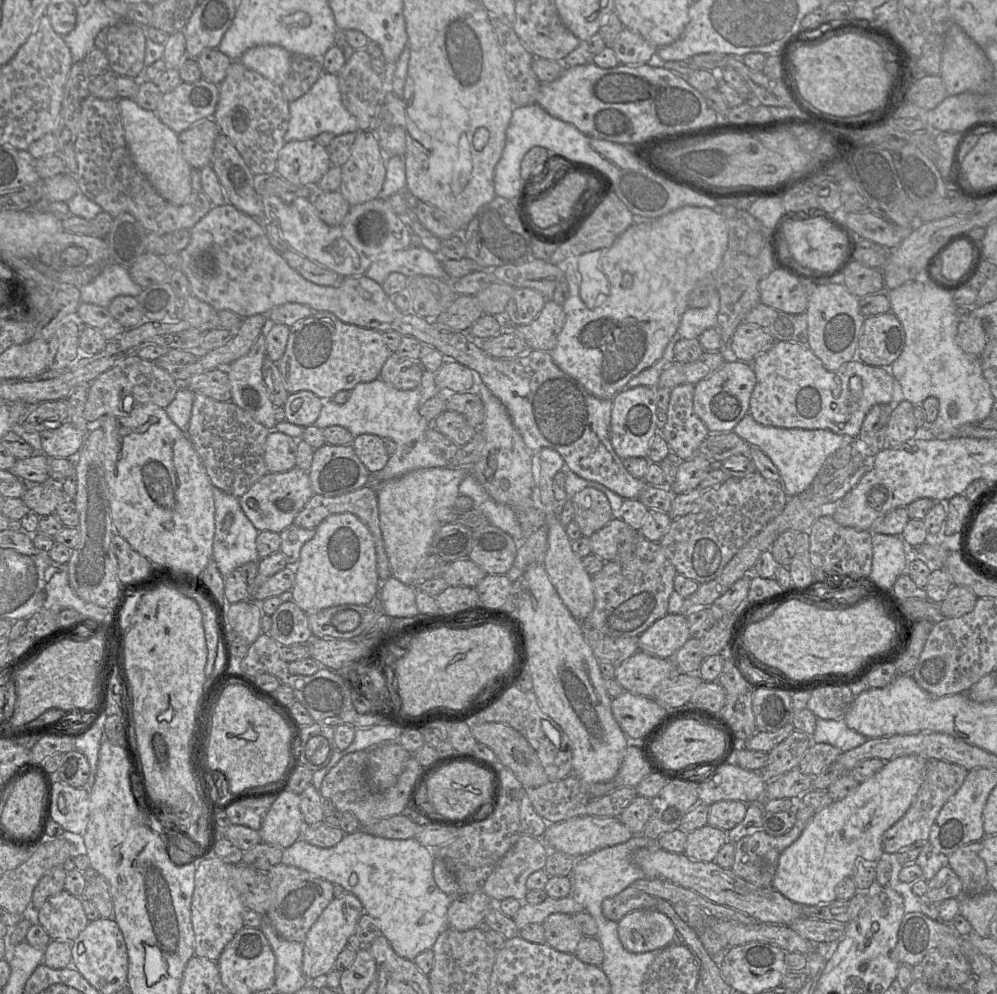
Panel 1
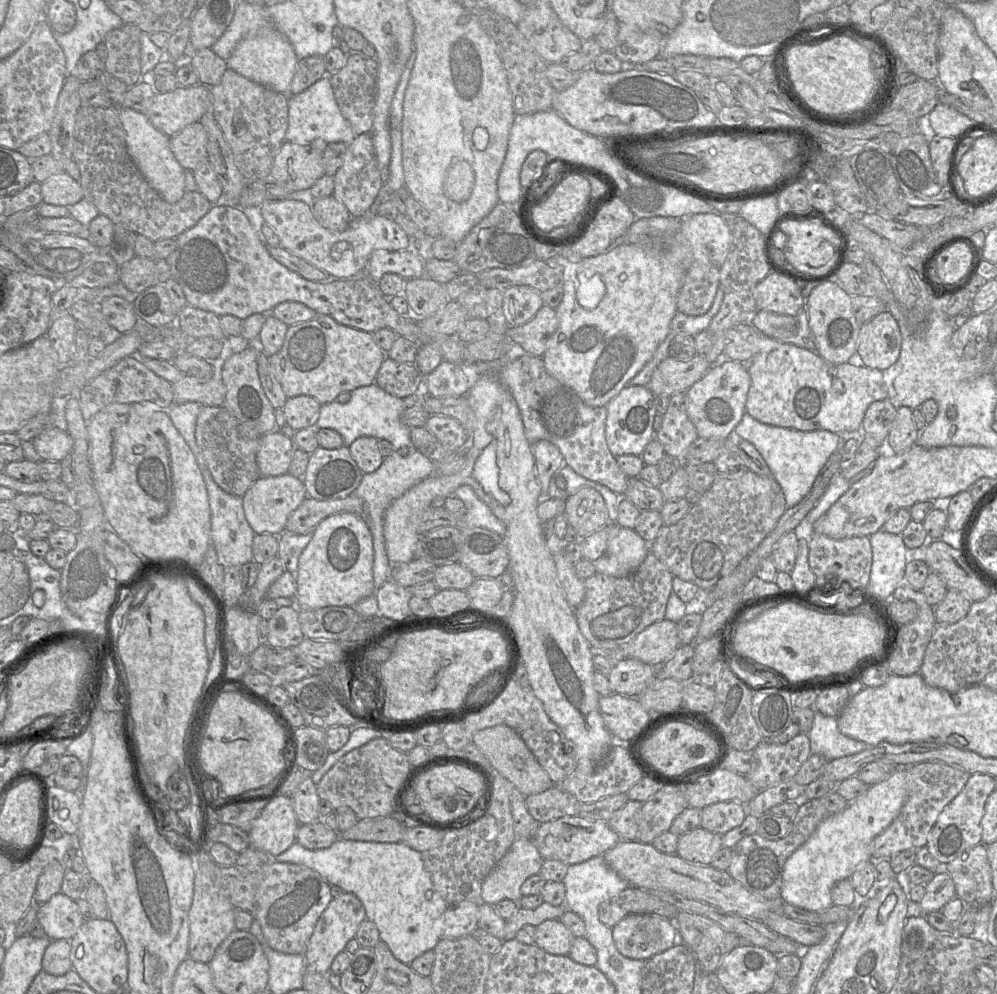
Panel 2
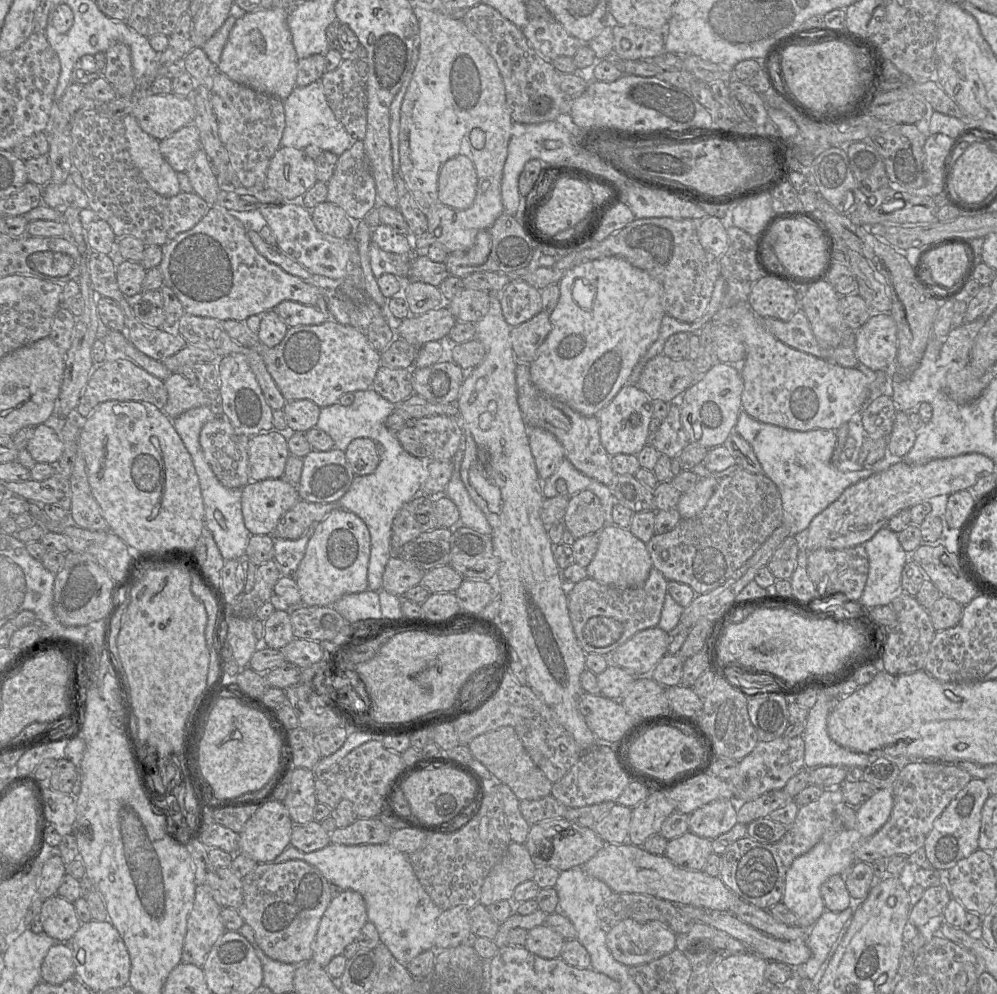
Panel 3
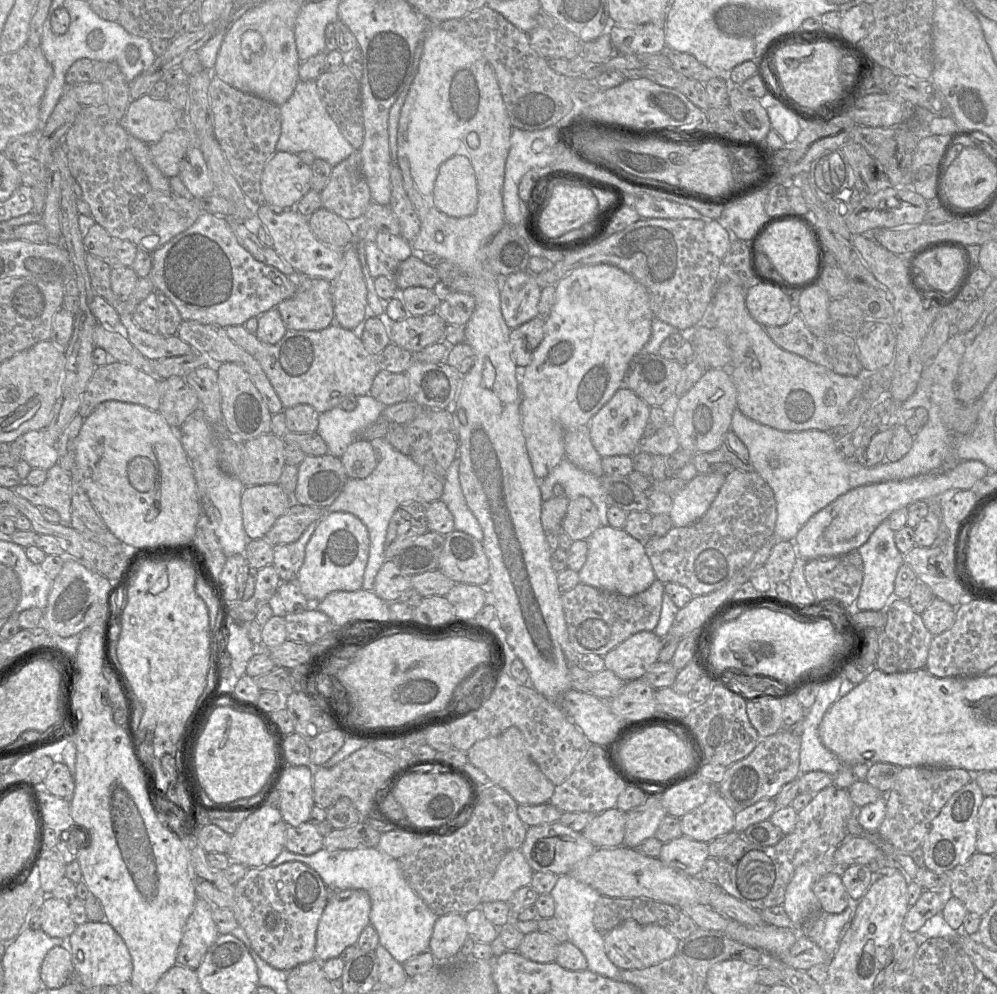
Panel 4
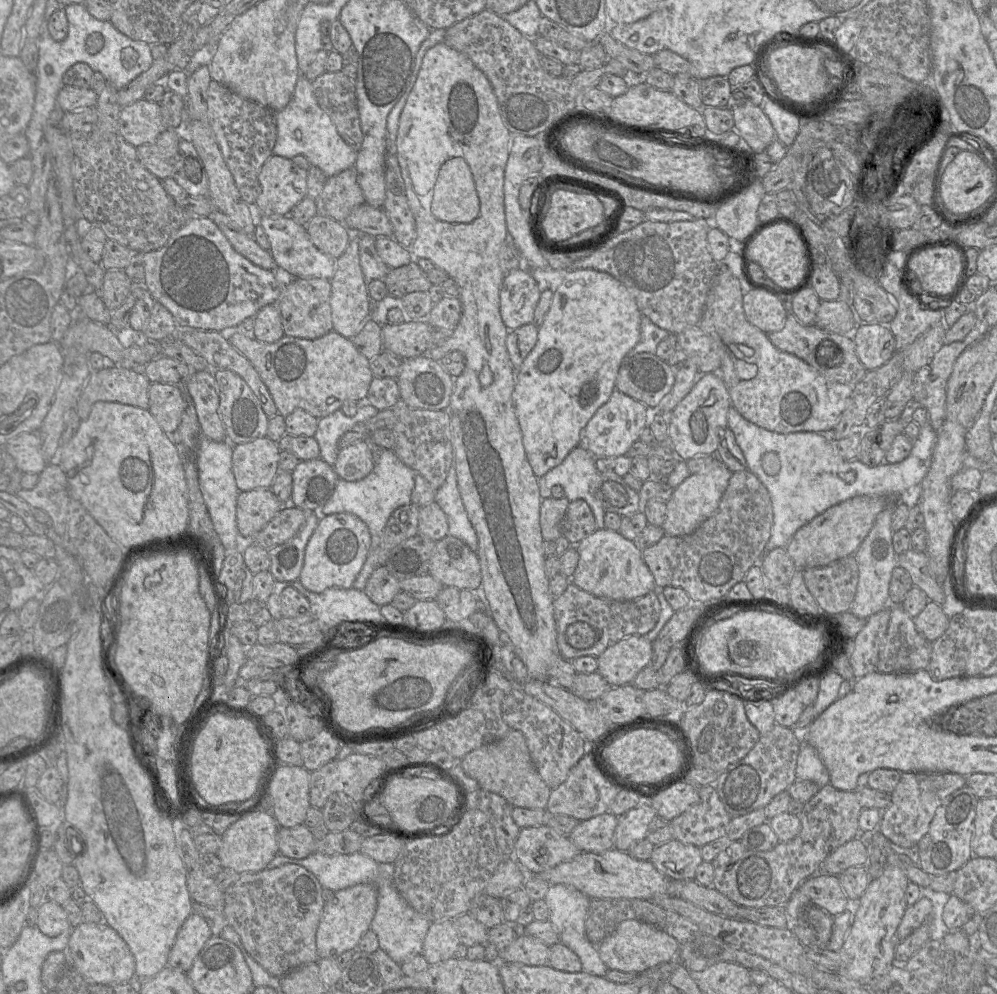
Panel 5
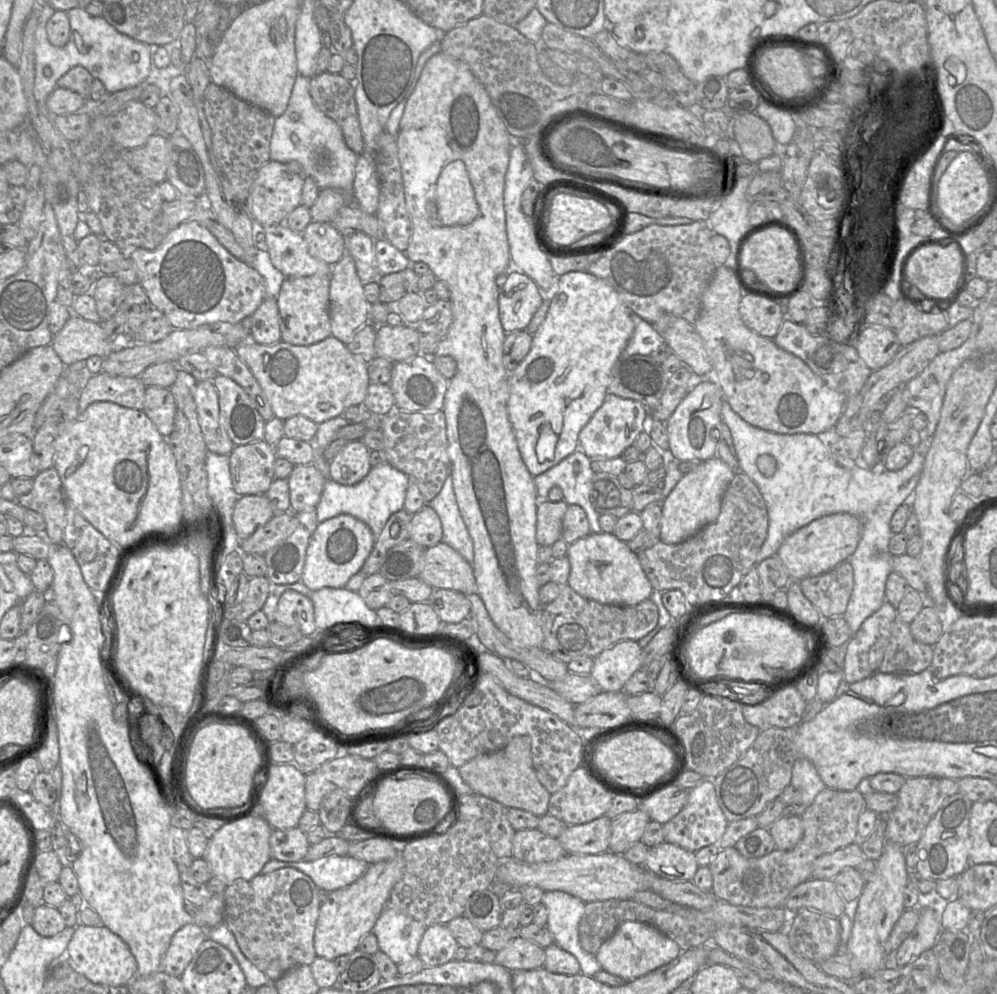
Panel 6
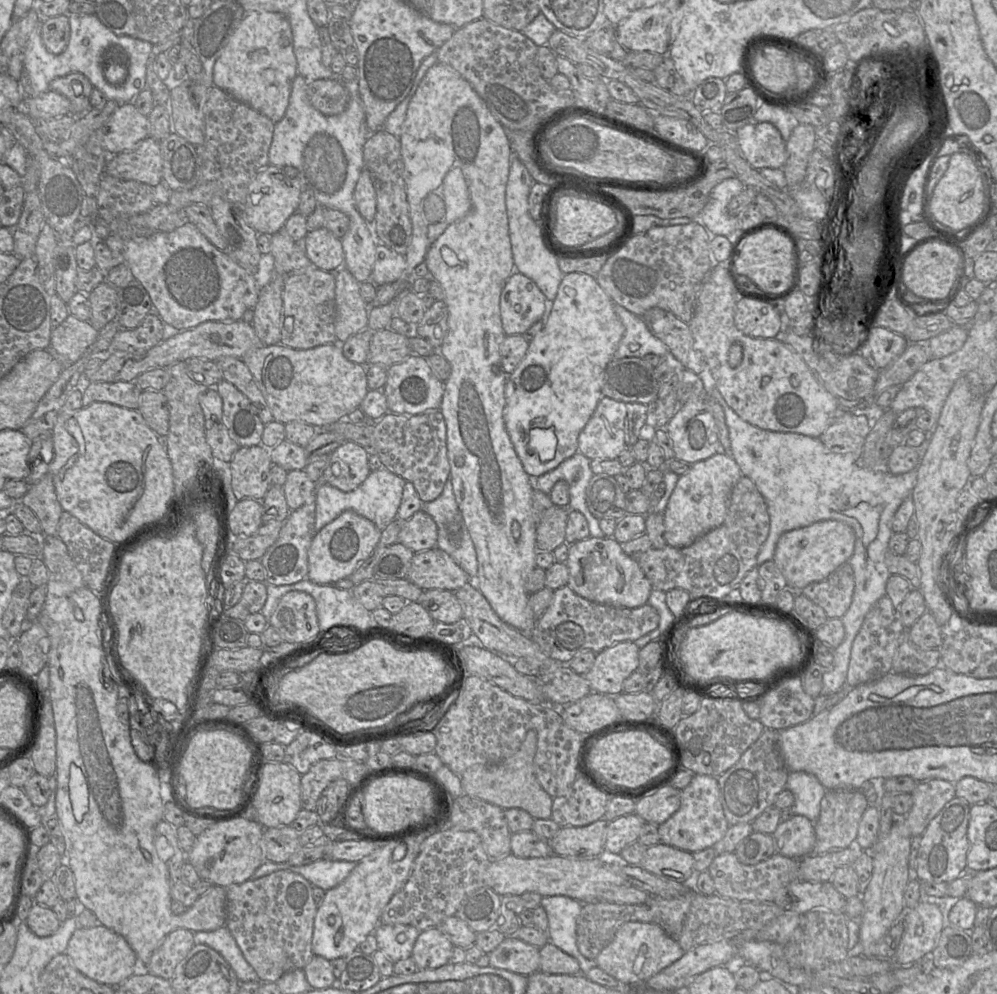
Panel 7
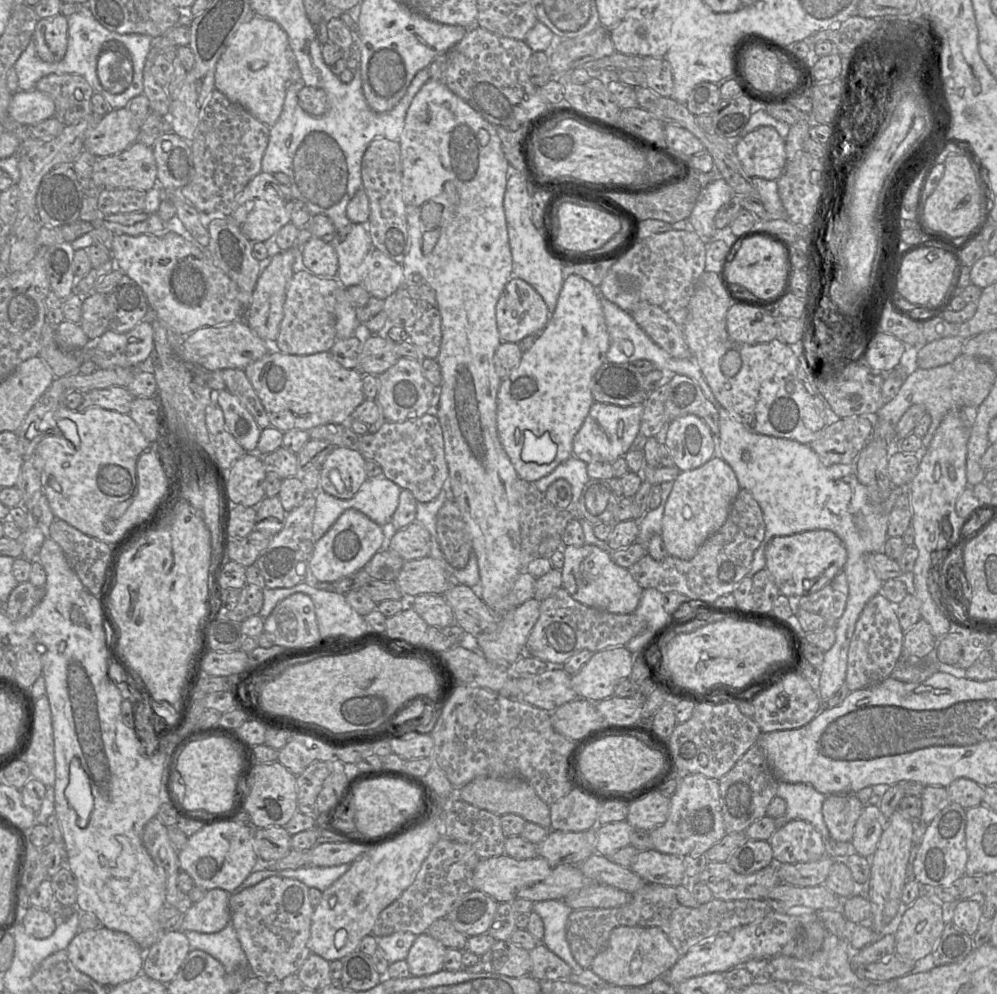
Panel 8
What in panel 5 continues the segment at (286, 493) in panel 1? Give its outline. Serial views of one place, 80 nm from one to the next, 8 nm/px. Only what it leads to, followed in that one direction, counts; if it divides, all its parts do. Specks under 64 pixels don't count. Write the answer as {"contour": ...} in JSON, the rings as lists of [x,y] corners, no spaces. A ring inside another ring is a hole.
{"contour":[[[270,487],[240,491],[236,502],[240,541],[251,540],[283,506]]]}

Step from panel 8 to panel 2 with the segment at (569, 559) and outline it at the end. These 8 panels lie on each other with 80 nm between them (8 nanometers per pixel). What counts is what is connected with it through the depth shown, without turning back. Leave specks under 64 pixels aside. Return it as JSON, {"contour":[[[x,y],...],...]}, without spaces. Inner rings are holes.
{"contour":[[[615,524],[606,552],[593,563],[598,574],[625,577],[636,571],[649,552],[650,544],[635,530]]]}

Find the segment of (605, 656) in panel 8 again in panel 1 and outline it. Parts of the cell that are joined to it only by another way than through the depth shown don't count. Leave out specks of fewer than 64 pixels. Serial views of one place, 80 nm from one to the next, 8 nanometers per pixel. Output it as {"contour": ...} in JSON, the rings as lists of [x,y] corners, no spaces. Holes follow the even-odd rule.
{"contour":[[[668,613],[638,637],[639,651],[672,659],[690,638],[687,617]]]}

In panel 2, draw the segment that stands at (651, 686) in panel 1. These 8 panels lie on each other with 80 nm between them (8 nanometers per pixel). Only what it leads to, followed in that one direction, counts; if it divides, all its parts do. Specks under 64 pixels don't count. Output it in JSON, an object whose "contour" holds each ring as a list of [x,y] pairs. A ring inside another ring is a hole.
{"contour":[[[635,658],[613,662],[608,680],[613,693],[627,697],[638,697],[657,675],[657,669]]]}

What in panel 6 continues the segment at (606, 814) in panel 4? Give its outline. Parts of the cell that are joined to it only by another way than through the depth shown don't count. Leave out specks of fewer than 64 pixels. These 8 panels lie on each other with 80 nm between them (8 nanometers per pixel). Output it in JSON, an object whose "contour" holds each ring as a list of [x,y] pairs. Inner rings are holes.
{"contour":[[[603,815],[590,822],[568,825],[557,838],[567,854],[599,854],[609,851],[611,819]]]}

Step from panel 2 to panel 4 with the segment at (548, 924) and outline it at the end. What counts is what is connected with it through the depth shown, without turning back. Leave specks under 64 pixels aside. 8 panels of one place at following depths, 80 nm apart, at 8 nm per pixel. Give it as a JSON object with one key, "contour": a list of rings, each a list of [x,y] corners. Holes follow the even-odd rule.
{"contour":[[[540,931],[524,934],[516,950],[528,960],[538,963],[549,963],[556,959],[559,942],[551,935]]]}

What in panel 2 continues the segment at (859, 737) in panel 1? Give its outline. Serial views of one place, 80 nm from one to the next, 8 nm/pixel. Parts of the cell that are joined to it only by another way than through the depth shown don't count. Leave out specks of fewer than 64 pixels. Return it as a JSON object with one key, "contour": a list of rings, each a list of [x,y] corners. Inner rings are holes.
{"contour":[[[815,712],[808,736],[811,754],[822,755],[828,761],[859,753],[869,746],[842,734],[838,728],[837,717],[825,716],[819,712]]]}

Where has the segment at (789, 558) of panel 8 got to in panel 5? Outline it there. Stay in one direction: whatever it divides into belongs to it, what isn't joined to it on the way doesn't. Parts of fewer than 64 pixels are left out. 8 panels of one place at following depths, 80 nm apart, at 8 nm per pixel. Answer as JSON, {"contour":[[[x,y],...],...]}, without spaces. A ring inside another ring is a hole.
{"contour":[[[856,496],[830,507],[801,527],[786,546],[787,553],[793,560],[796,569],[805,570],[807,568],[821,567],[840,558],[854,555],[873,527],[879,513],[887,507],[888,501],[888,497]]]}

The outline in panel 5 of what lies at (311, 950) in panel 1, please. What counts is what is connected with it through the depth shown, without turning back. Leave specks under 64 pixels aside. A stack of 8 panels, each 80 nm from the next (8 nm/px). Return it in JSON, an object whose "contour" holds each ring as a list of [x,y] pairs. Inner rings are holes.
{"contour":[[[369,883],[335,891],[325,902],[316,933],[319,959],[337,958],[345,951],[356,949],[362,935],[370,929],[377,908],[377,890]]]}

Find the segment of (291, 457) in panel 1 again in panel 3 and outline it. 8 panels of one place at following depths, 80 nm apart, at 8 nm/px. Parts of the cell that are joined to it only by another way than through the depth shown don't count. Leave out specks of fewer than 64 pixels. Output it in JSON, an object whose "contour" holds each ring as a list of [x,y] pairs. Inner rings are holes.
{"contour":[[[272,429],[250,437],[248,446],[250,481],[280,479],[290,452],[287,434]]]}

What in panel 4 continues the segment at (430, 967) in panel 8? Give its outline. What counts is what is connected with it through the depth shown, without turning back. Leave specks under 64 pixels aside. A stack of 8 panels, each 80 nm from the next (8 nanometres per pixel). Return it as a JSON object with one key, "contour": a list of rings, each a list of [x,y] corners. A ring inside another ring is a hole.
{"contour":[[[449,913],[439,916],[434,924],[429,951],[437,963],[452,960],[468,938],[464,915]]]}

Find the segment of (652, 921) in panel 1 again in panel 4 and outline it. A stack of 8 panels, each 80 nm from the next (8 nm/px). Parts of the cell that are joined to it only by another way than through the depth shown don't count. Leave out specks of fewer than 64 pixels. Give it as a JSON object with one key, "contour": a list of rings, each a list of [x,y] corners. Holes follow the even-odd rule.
{"contour":[[[629,919],[604,934],[604,950],[619,969],[644,969],[656,965],[677,953],[679,940],[657,924],[640,924]]]}

